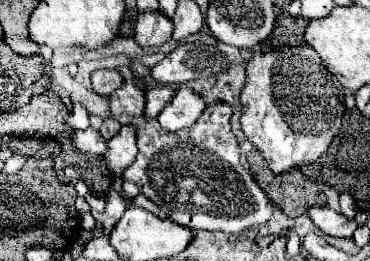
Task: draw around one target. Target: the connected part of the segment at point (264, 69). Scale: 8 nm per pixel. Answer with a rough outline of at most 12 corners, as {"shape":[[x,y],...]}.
{"shape":[[307,46],[253,54],[241,128],[273,174],[317,160],[349,110]]}

